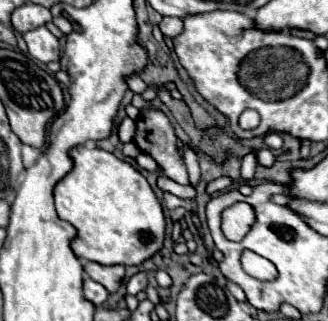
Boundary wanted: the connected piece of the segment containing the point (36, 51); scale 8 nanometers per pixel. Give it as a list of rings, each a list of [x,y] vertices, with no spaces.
[[[44,25],[24,33],[22,37],[24,37],[26,45],[28,45],[28,53],[34,59],[38,59],[42,63],[50,63],[50,61],[60,59],[60,43]]]

